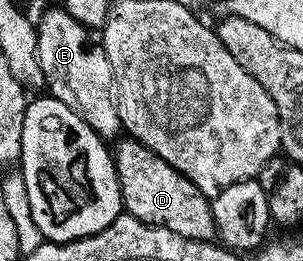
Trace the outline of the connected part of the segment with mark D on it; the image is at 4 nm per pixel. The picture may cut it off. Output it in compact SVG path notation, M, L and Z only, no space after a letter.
M128 136L122 137L112 151L113 167L117 169L117 183L121 193L124 213L135 216L148 226L162 226L187 240L213 242L217 229L213 219L213 203L206 198L187 176L183 176L167 160L163 160L151 148Z

